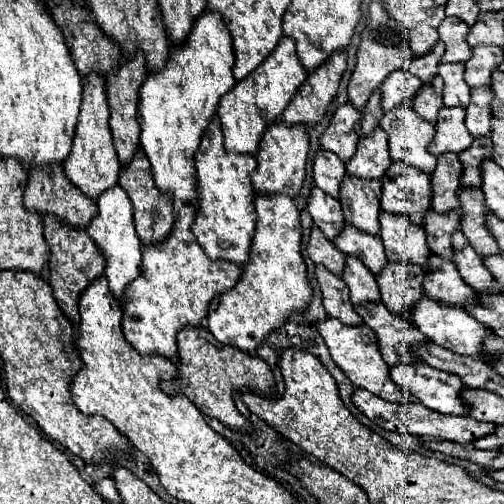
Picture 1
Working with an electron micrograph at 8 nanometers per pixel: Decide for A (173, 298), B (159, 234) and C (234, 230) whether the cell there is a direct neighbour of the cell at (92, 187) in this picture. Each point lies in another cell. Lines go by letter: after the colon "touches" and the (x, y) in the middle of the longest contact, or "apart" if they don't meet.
A: apart
B: touches (119, 175)
C: apart

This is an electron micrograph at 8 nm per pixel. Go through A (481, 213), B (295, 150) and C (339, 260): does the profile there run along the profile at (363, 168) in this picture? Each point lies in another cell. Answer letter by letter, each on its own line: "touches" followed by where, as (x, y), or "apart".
A: apart
B: apart
C: apart

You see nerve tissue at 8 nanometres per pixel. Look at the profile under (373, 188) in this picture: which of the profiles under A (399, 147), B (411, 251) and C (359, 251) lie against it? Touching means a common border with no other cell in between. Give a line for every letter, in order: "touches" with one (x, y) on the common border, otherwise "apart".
A: apart
B: touches (379, 223)
C: touches (361, 230)

